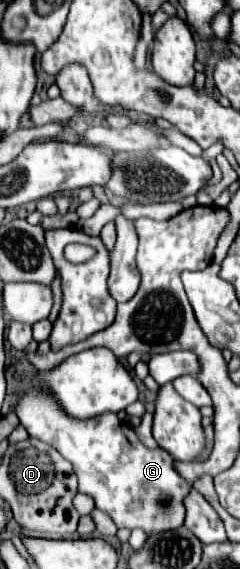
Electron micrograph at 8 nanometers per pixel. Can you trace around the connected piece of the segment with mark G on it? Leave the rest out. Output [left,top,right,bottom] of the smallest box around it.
[17,381,191,535]

